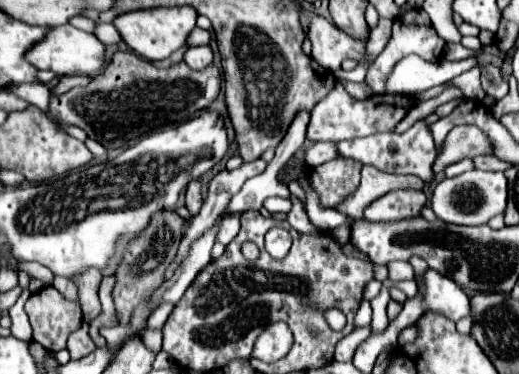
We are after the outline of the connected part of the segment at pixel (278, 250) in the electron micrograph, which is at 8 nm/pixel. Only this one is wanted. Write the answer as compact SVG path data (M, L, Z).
M274 227L266 233L264 245L266 245L266 251L268 251L274 259L282 259L282 257L286 257L286 253L290 251L292 237L290 237L290 233L288 233L286 229Z

